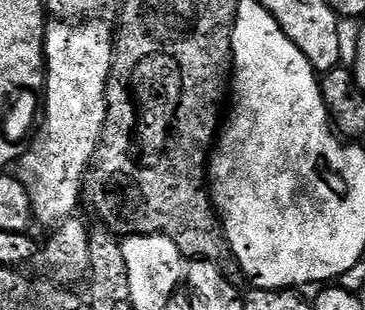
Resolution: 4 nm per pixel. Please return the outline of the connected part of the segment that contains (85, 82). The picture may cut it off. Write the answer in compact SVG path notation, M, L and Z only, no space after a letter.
M66 21L51 22L46 28L44 118L28 149L18 156L16 174L32 197L35 220L49 229L71 218L83 202L86 173L106 127L106 83L115 50L111 36L77 31Z

